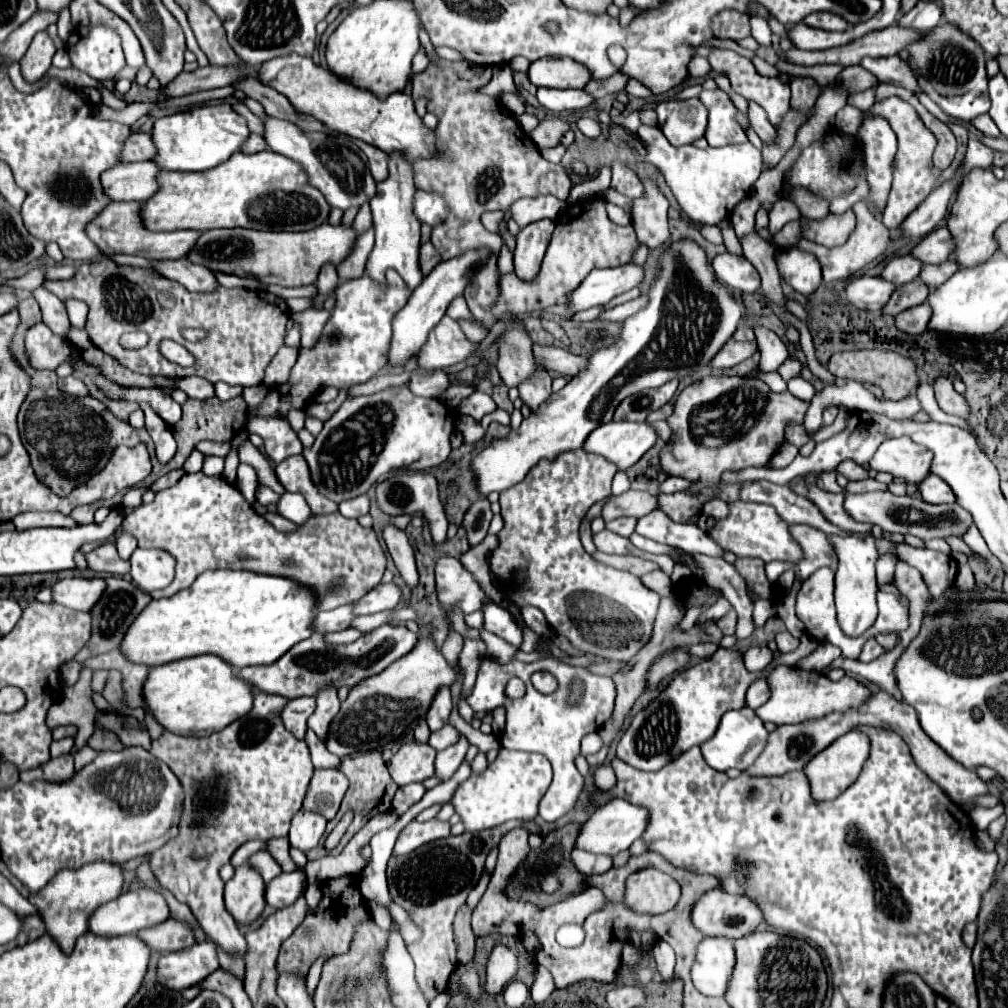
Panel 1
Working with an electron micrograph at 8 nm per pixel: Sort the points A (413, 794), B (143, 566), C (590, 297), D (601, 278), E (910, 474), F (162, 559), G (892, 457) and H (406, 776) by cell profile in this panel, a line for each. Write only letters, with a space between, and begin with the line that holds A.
A
B F
C D
E G
H

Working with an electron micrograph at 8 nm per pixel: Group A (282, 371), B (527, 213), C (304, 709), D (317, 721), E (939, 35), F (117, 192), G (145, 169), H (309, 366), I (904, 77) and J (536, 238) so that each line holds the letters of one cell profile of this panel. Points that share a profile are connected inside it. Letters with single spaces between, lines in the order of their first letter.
A
B
C
D
E
F G
H
I
J

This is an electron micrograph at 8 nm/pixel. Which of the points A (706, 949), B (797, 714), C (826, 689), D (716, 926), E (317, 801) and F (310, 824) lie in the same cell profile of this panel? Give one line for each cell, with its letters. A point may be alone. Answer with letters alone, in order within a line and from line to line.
A
B C
D
E
F

